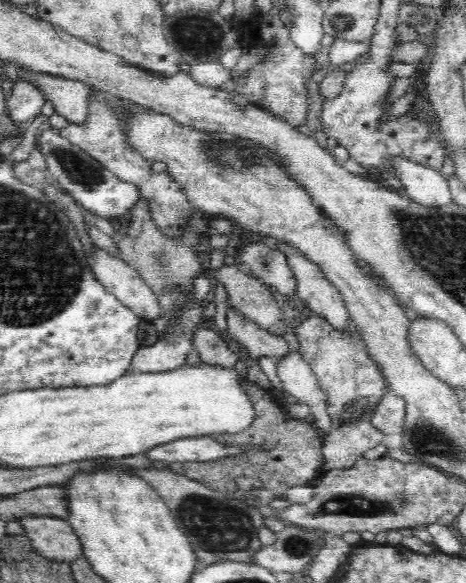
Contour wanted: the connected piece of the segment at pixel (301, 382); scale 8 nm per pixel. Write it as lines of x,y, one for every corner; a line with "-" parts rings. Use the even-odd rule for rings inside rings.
289,352
287,356
281,358
277,362
276,372
284,391
311,408
314,417
311,424
316,435
318,437
329,435
332,429
326,408
326,393
321,391
316,375
300,352

